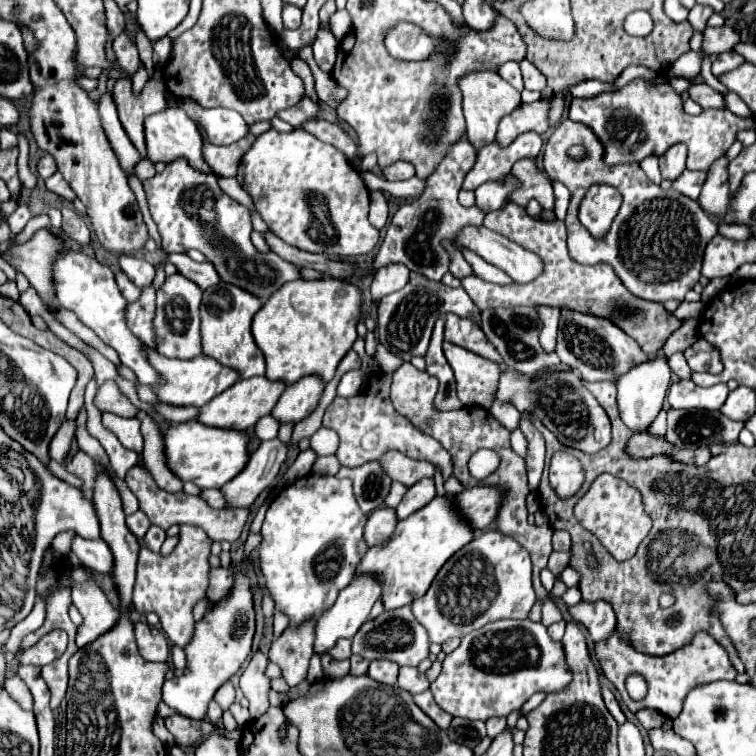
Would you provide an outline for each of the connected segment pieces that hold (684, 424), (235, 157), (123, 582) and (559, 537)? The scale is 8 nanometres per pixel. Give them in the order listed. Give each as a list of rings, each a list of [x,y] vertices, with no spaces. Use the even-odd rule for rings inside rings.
[[[668,410],[666,440],[676,448],[700,448],[710,444],[732,444],[738,440],[744,422],[734,422],[714,412],[696,410]]]
[[[198,126],[198,130],[200,130],[200,134],[202,134],[204,160],[208,160],[208,166],[210,166],[218,176],[236,176],[238,162],[240,162],[240,158],[242,158],[244,152],[249,150],[256,136],[249,134],[231,145],[217,146],[208,142],[208,138],[206,138],[202,126]]]
[[[98,466],[98,476],[96,476],[96,484],[94,484],[94,496],[92,496],[92,504],[100,522],[100,530],[102,530],[102,540],[110,546],[112,554],[114,554],[114,582],[118,586],[122,604],[128,606],[132,602],[132,586],[134,586],[134,574],[136,574],[136,562],[138,562],[138,552],[140,552],[140,540],[128,530],[126,526],[126,516],[122,512],[122,500],[120,500],[120,492],[112,480],[112,476],[102,470]]]
[[[554,530],[552,544],[554,544],[554,550],[568,552],[570,550],[570,534],[566,530]]]

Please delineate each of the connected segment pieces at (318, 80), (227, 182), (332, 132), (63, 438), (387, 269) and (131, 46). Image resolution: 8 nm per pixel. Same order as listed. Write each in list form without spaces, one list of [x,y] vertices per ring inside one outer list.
[[[302,50],[300,52],[300,58],[310,66],[312,74],[314,74],[314,88],[316,88],[316,94],[318,94],[318,98],[322,102],[326,102],[330,106],[336,106],[340,100],[344,100],[346,90],[344,88],[338,88],[336,82],[332,80],[332,76],[326,74],[326,72],[322,72],[318,68],[318,64],[316,64],[316,60],[314,60],[312,54],[304,54],[304,50]]]
[[[220,178],[220,180],[218,180],[218,184],[220,184],[220,188],[222,188],[228,196],[232,196],[234,200],[238,200],[238,202],[242,202],[244,206],[248,206],[248,208],[252,208],[252,210],[254,210],[252,202],[250,202],[250,196],[242,190],[242,186],[238,184],[238,180],[236,180],[236,178]]]
[[[314,118],[314,120],[304,122],[302,130],[308,130],[308,132],[310,132],[312,136],[316,136],[318,140],[336,146],[338,150],[342,150],[342,152],[348,156],[348,160],[352,160],[352,162],[356,160],[358,146],[356,146],[356,142],[354,142],[338,124],[332,124],[332,122]]]
[[[64,422],[60,430],[54,434],[50,442],[50,458],[54,458],[56,462],[62,462],[64,456],[68,454],[70,442],[74,438],[74,428],[76,428],[76,422]]]
[[[392,264],[392,266],[382,266],[372,282],[372,296],[376,298],[384,298],[396,290],[400,290],[406,282],[408,282],[408,274],[410,270],[404,264]]]
[[[120,34],[114,40],[114,52],[116,52],[120,68],[132,76],[140,64],[136,42],[132,42],[132,38],[128,38],[128,34]]]

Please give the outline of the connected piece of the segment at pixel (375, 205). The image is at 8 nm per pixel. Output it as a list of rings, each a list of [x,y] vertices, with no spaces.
[[[370,190],[370,224],[382,230],[382,226],[386,224],[386,216],[388,216],[388,204],[384,194],[380,190]]]

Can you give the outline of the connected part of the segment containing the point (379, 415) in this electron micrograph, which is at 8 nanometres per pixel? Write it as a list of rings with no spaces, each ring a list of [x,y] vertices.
[[[380,374],[376,378],[370,378],[366,392],[352,398],[336,396],[334,402],[326,408],[324,426],[332,428],[340,436],[340,446],[336,450],[336,458],[340,460],[340,464],[354,468],[362,466],[368,460],[378,460],[380,454],[388,450],[398,450],[408,458],[426,460],[440,466],[444,478],[448,478],[452,474],[450,454],[440,446],[440,442],[436,442],[428,434],[422,434],[404,416],[400,416],[394,410],[388,392],[390,392],[390,374]]]

